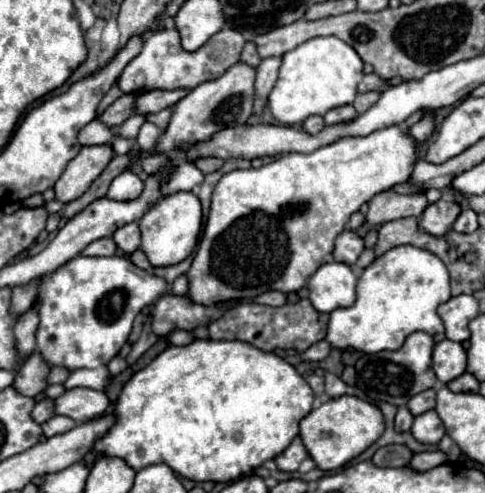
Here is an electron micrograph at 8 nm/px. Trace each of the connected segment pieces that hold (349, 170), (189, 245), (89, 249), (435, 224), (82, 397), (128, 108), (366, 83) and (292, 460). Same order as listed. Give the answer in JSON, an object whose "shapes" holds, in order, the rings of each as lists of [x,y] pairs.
{"shapes":[[[[393,125],[389,129],[379,129],[369,137],[343,137],[341,141],[307,155],[285,153],[259,169],[235,169],[225,173],[215,185],[203,237],[191,269],[187,271],[187,299],[199,305],[249,299],[253,297],[253,283],[247,277],[255,277],[255,297],[267,291],[299,291],[325,263],[325,257],[333,253],[335,239],[349,223],[349,217],[373,195],[391,189],[397,183],[405,183],[411,177],[415,161],[415,141],[399,125]]],[[[173,193],[165,201],[155,203],[141,219],[141,251],[147,255],[153,267],[181,263],[197,245],[201,231],[201,203],[193,193]]],[[[97,239],[91,245],[87,245],[81,253],[83,255],[115,255],[117,245],[113,243],[113,239]]],[[[443,199],[437,203],[431,203],[417,221],[419,231],[429,233],[433,237],[443,237],[451,229],[459,213],[461,213],[461,207],[457,203],[447,203]]],[[[69,389],[61,397],[55,399],[55,415],[65,415],[83,423],[101,413],[107,413],[109,399],[103,391],[93,389]]],[[[133,93],[129,95],[121,95],[99,119],[105,121],[105,125],[113,127],[113,125],[119,125],[119,123],[125,123],[131,115],[137,113],[137,105],[135,105],[137,97]]],[[[371,73],[371,75],[365,75],[363,81],[359,83],[359,93],[367,93],[373,89],[385,89],[385,87],[387,87],[387,81],[381,81],[375,73]]],[[[295,437],[291,441],[291,445],[275,459],[275,463],[281,471],[297,471],[303,459],[307,459],[307,449],[305,449],[303,441],[299,437]]]]}

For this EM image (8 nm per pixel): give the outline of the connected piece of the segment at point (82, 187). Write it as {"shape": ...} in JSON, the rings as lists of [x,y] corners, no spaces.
{"shape":[[[109,143],[83,147],[75,159],[69,161],[67,169],[55,183],[55,199],[69,203],[81,197],[89,185],[101,175],[101,171],[113,159],[113,149]]]}

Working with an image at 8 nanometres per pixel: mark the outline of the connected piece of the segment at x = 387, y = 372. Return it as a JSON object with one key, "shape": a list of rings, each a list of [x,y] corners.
{"shape":[[[415,331],[411,333],[403,347],[397,351],[381,351],[375,355],[361,355],[355,363],[357,371],[357,387],[365,391],[365,395],[373,401],[387,401],[397,407],[405,407],[409,397],[427,391],[435,385],[435,373],[431,369],[431,353],[433,353],[435,341],[429,333]]]}

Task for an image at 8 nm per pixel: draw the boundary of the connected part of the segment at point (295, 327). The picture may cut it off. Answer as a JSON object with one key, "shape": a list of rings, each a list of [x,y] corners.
{"shape":[[[299,299],[295,305],[285,303],[283,307],[269,307],[261,303],[241,303],[227,309],[221,319],[209,323],[209,337],[227,339],[227,341],[233,341],[233,339],[245,341],[263,351],[295,349],[301,353],[325,337],[327,321],[329,321],[329,315],[315,311],[309,299]]]}

